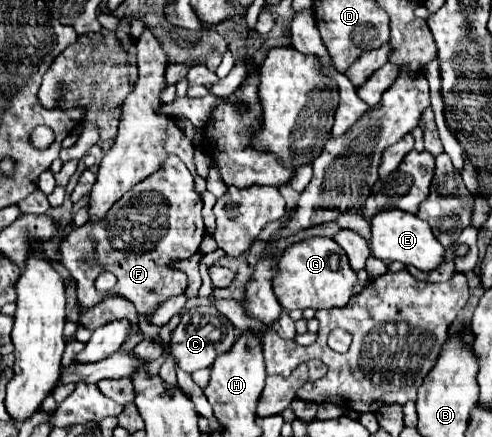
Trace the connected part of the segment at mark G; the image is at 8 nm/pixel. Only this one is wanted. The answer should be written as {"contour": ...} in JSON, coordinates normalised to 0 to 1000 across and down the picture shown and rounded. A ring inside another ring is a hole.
{"contour":[[[632,542],[583,565],[575,602],[567,602],[567,657],[559,675],[575,707],[677,707],[701,703],[713,684],[713,657],[726,648],[726,625],[713,620],[701,574],[665,542]]]}

